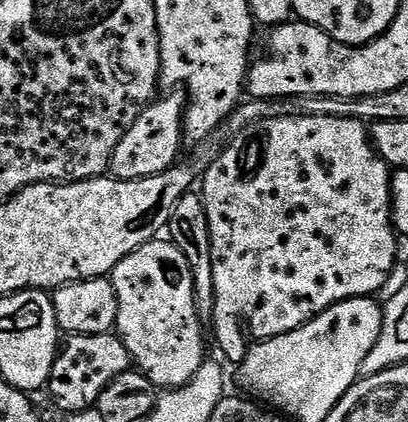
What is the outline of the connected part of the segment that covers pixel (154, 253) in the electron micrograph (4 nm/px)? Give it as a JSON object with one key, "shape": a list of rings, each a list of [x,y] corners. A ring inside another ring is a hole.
{"shape":[[[154,240],[120,262],[111,281],[117,297],[115,333],[127,348],[132,365],[158,388],[186,386],[207,361],[205,334],[201,331],[203,315],[195,304],[195,284],[187,256],[174,242]]]}

